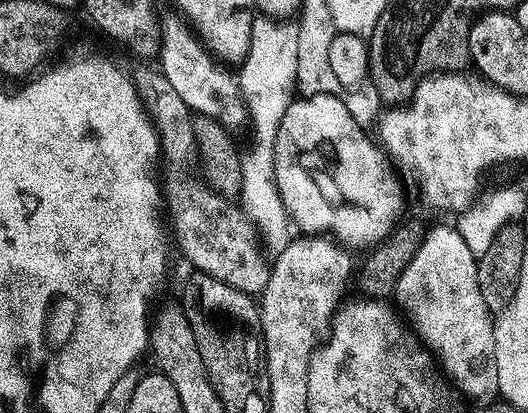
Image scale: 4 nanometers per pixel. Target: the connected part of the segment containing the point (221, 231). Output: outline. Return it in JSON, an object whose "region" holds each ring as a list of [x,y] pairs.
{"region":[[[153,67],[149,74],[142,73],[141,86],[149,90],[151,108],[157,114],[161,154],[168,168],[163,180],[163,208],[165,204],[166,210],[169,211],[167,224],[168,227],[169,224],[173,227],[172,243],[173,240],[177,243],[177,248],[185,255],[190,269],[211,274],[219,278],[219,282],[227,282],[227,286],[240,292],[259,294],[269,281],[270,265],[267,260],[265,264],[265,258],[261,254],[263,248],[253,224],[234,201],[224,200],[200,179],[189,184],[188,174],[181,172],[189,156],[191,160],[195,152],[194,113],[189,111],[187,102],[179,98],[179,93],[171,86],[171,82],[167,82],[167,78],[156,67]]]}

